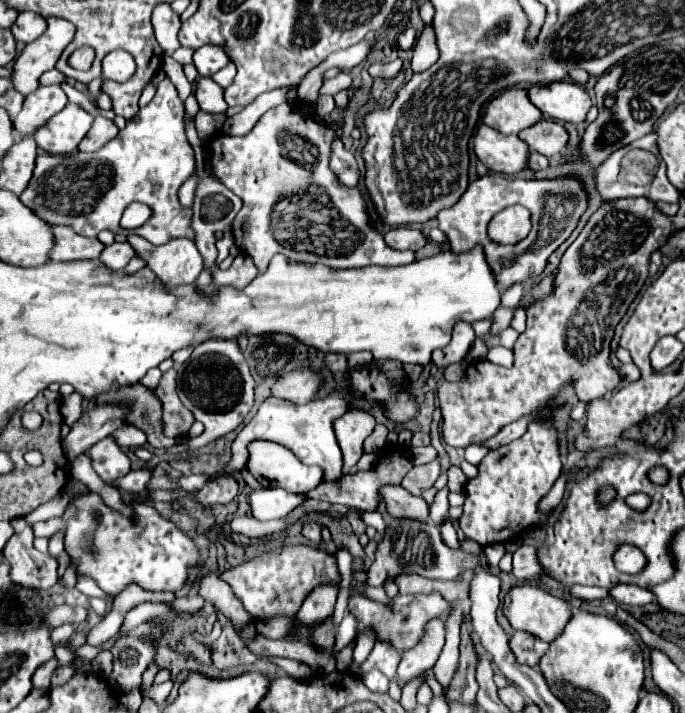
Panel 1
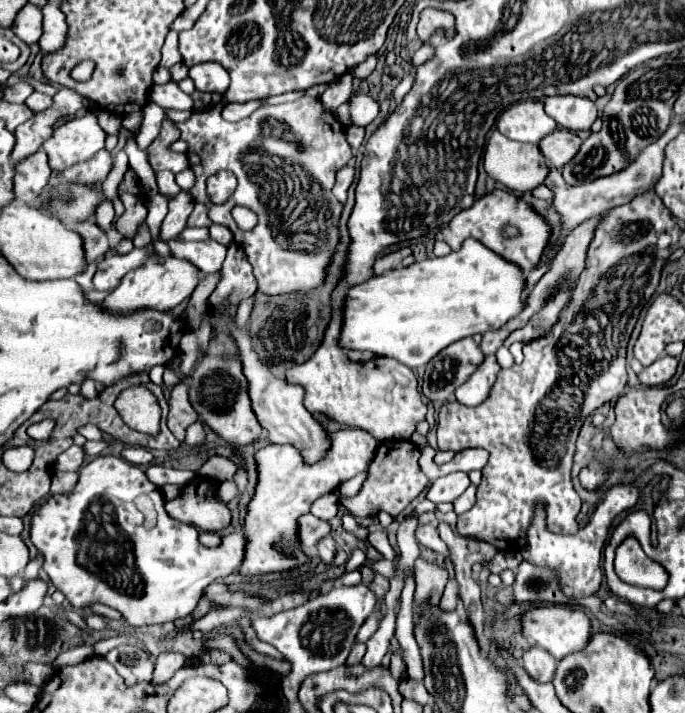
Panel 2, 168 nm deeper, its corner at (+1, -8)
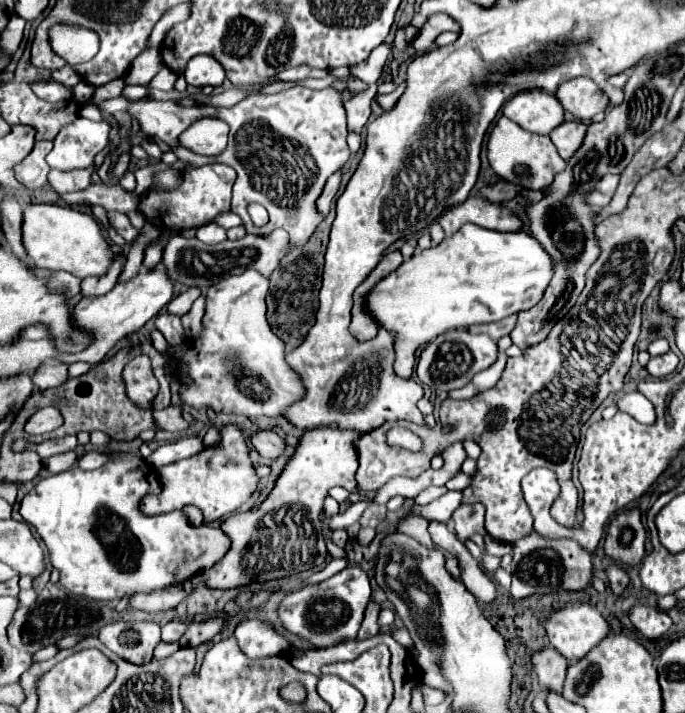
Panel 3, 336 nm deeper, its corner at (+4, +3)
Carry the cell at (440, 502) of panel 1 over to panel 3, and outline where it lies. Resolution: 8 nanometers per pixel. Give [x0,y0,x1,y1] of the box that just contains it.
[453,503,485,539]

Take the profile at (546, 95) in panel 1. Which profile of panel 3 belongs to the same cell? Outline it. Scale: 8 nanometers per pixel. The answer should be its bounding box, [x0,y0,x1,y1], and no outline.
[557,77,609,119]

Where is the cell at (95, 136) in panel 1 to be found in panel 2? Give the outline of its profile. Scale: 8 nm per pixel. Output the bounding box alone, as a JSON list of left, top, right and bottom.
[60,148,112,184]

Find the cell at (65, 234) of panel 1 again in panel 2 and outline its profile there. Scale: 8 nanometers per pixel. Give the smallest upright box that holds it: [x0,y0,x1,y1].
[72,220,110,266]

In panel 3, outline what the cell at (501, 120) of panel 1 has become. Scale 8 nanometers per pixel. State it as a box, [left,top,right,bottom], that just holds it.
[503,89,565,135]

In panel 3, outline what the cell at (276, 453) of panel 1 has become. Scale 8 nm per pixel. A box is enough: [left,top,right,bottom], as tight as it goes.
[197,427,359,589]

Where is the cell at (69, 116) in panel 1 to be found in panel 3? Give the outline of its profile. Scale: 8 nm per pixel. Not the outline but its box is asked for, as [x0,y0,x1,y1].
[47,117,109,171]

